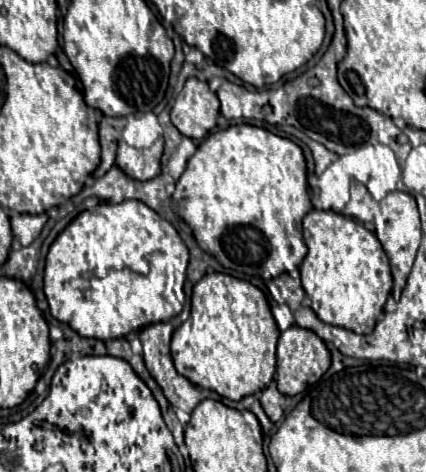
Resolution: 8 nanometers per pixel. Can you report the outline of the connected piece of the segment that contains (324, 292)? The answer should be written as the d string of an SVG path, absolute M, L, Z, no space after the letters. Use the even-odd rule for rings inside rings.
M310 211L304 217L304 243L308 247L308 255L304 257L300 265L300 277L302 277L302 287L306 295L312 301L314 313L328 325L344 327L354 333L366 335L374 329L376 321L384 313L384 303L392 291L392 273L390 270L390 261L388 255L384 253L378 237L370 233L364 225L358 221L344 217L334 211Z

